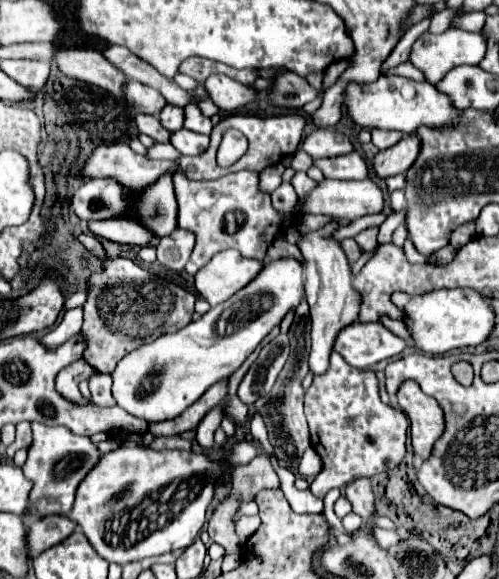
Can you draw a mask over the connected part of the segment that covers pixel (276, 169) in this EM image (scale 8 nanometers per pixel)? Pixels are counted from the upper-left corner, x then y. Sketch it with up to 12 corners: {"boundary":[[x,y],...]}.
{"boundary":[[284,164],[268,166],[260,172],[260,190],[274,192],[280,186]]}

